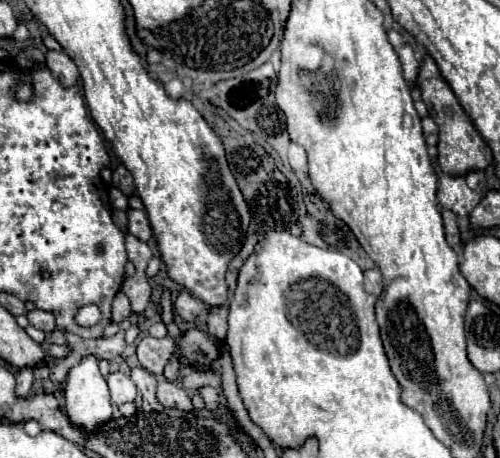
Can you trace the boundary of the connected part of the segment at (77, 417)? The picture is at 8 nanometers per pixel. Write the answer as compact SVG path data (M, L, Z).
M84 356L76 366L70 368L68 378L66 378L66 386L64 386L64 400L66 400L68 418L76 426L80 426L88 432L96 430L98 426L102 426L106 420L112 418L112 404L108 398L108 386L106 386L104 376L100 374L96 356Z

